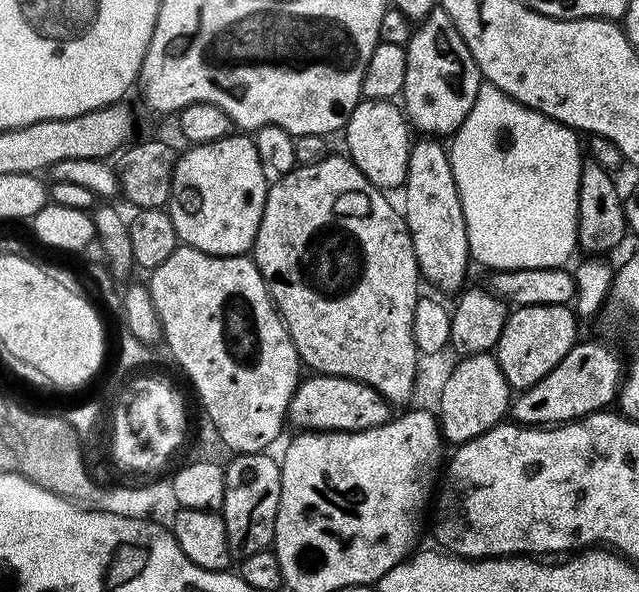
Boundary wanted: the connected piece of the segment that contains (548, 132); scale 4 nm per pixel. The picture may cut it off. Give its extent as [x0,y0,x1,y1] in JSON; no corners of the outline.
[449,86,585,271]

